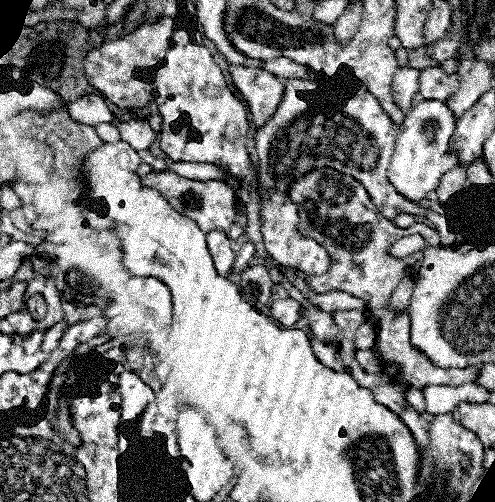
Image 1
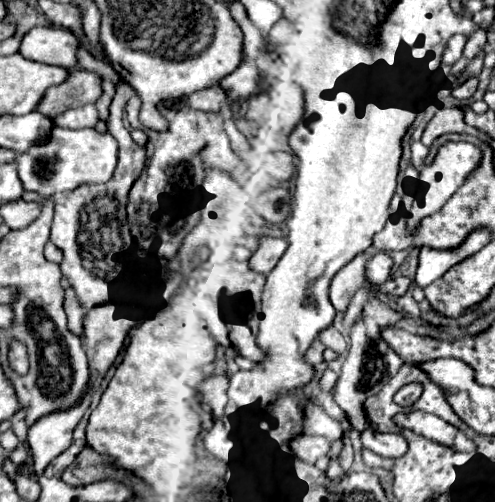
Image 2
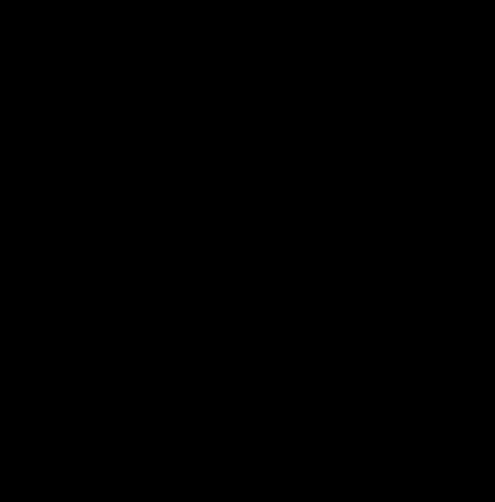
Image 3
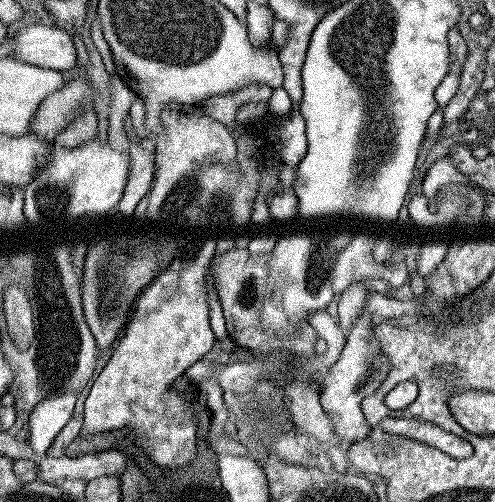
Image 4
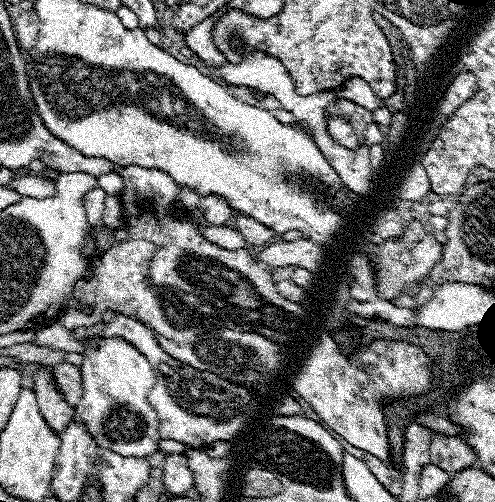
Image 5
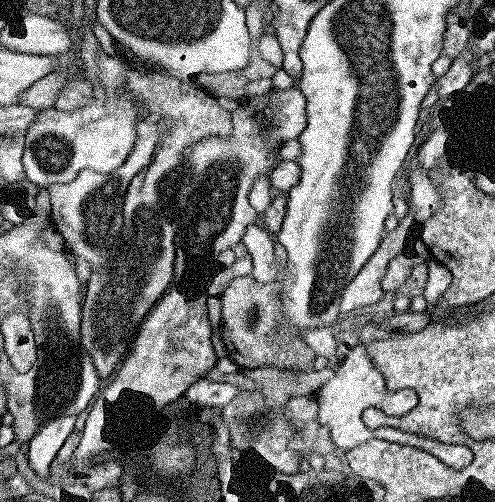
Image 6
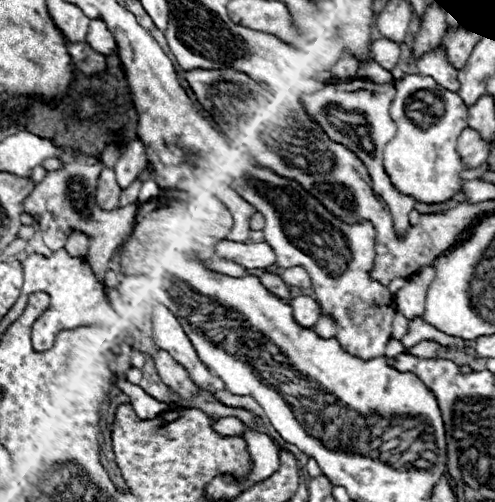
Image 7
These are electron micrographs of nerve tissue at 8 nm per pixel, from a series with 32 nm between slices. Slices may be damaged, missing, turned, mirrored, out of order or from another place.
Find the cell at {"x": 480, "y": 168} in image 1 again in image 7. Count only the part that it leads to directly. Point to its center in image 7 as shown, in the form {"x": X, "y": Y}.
{"x": 481, "y": 117}

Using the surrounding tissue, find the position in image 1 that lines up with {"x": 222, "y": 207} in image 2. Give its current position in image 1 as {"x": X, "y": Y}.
{"x": 304, "y": 251}

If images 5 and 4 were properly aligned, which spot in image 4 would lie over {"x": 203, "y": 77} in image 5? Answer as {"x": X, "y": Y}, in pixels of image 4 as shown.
{"x": 407, "y": 185}

